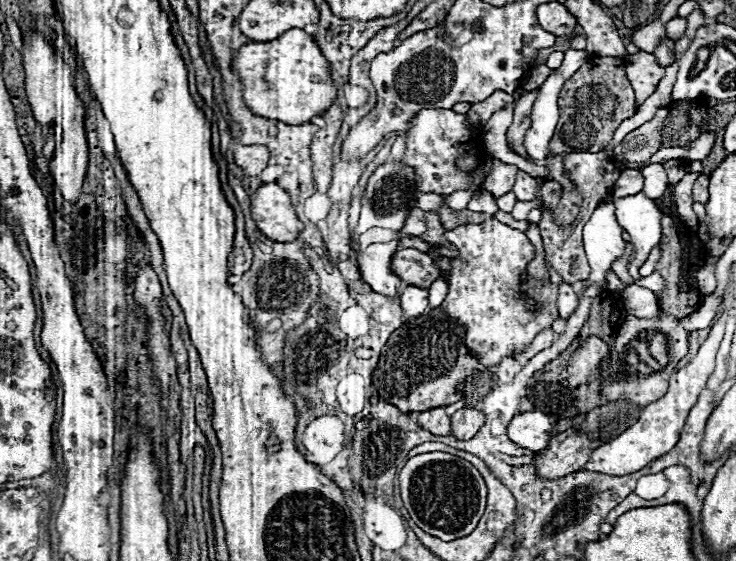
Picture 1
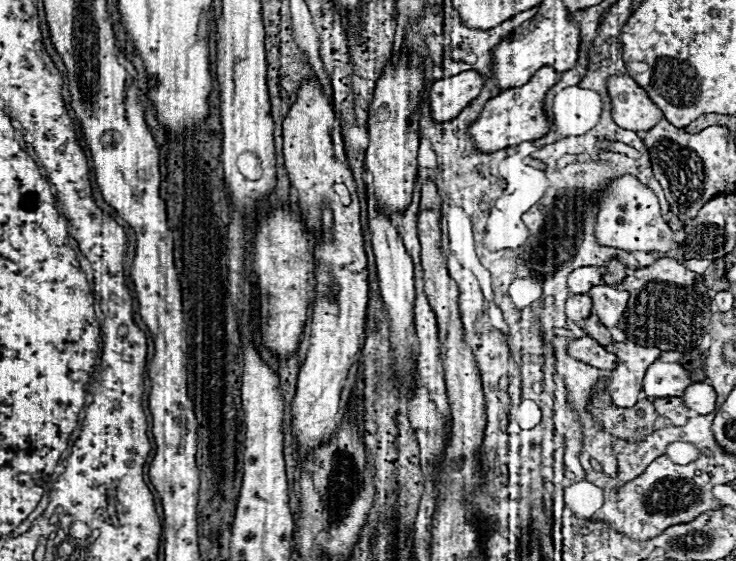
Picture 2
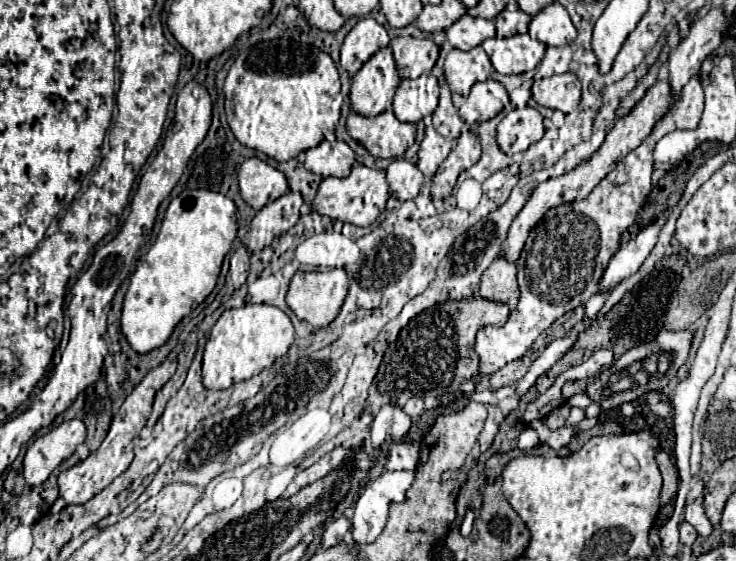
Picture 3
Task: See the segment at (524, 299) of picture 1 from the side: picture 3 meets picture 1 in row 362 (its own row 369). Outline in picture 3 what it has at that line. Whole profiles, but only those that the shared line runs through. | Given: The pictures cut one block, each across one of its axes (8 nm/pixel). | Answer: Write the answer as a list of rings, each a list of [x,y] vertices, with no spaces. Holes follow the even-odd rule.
[[[694,76],[680,90],[680,98],[674,102],[672,110],[654,126],[650,136],[636,150],[626,154],[616,164],[616,168],[596,184],[592,194],[582,200],[550,208],[532,228],[520,260],[516,262],[518,284],[522,290],[516,310],[510,312],[510,318],[504,326],[486,326],[476,336],[476,352],[480,356],[482,374],[492,374],[504,364],[522,358],[538,334],[546,332],[558,316],[574,310],[580,304],[586,304],[588,298],[598,292],[598,282],[608,266],[608,260],[620,248],[622,232],[634,224],[638,210],[646,204],[646,196],[650,194],[652,150],[656,142],[680,126],[696,128],[702,108],[704,92],[700,78]]]

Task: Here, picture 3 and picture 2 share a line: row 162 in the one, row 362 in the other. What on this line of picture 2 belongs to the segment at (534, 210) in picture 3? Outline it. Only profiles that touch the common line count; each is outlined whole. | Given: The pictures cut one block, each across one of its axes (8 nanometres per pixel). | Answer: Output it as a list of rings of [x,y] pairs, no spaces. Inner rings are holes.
[[[590,336],[574,338],[568,344],[568,354],[572,358],[576,358],[578,362],[590,364],[590,366],[600,368],[600,370],[614,370],[616,362],[618,362],[614,354],[606,352],[606,348],[600,346],[600,344],[596,344],[596,340],[592,340]]]

